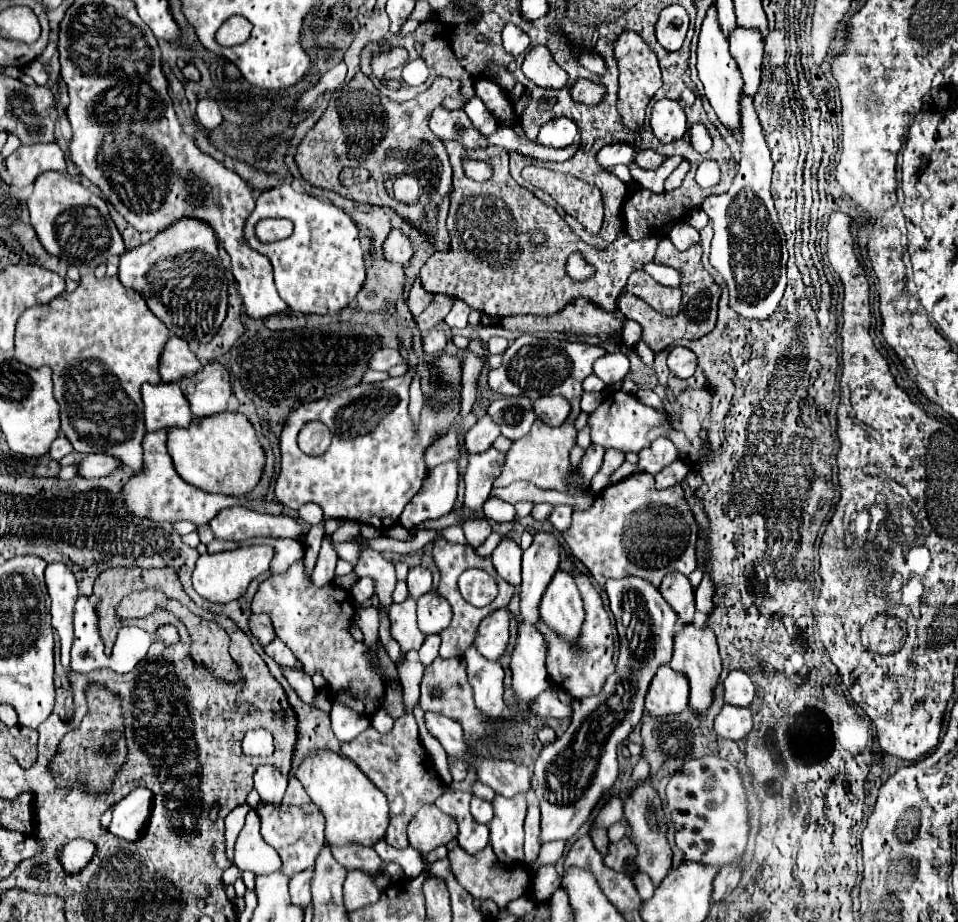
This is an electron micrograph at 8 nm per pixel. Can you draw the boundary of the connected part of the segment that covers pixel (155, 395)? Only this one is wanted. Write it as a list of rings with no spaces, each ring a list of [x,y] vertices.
[[[144,383],[142,401],[146,431],[158,431],[166,427],[188,427],[188,423],[192,421],[190,405],[182,395],[178,383]]]

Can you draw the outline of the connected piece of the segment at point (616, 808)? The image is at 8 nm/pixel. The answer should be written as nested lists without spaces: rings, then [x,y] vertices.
[[[612,797],[598,813],[594,827],[596,829],[610,829],[614,823],[618,823],[624,817],[624,809],[622,809],[622,801],[618,797]]]

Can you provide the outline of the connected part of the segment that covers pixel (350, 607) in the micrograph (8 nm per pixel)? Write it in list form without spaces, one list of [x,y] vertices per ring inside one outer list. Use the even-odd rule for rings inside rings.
[[[300,561],[294,563],[284,575],[270,575],[260,583],[252,599],[252,613],[266,613],[272,619],[278,639],[292,649],[308,675],[322,671],[334,701],[366,717],[380,709],[382,679],[372,669],[364,645],[356,643],[348,631],[354,619],[354,601],[346,589],[334,583],[320,589],[314,587],[310,577],[304,575],[304,563]]]

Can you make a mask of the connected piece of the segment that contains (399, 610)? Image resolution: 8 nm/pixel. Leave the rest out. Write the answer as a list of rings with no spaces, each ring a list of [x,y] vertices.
[[[408,597],[402,603],[390,605],[390,633],[402,647],[402,651],[420,649],[426,635],[416,625],[416,601]]]

